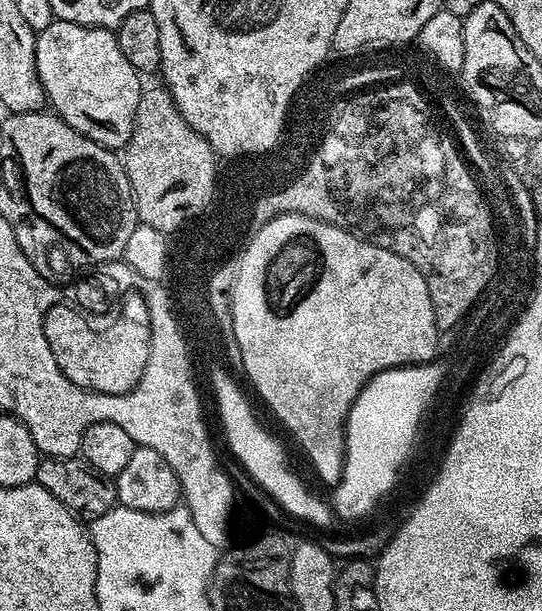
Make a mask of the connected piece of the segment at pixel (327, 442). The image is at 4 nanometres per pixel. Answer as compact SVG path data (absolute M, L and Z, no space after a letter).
M302 214L277 215L273 220L267 220L263 229L255 232L244 244L240 255L236 260L237 271L232 283L232 303L234 336L242 353L243 375L253 375L253 379L257 379L257 387L265 391L265 396L260 402L276 408L279 417L284 418L290 435L301 444L308 462L328 464L329 451L337 453L342 450L341 419L345 419L345 411L349 410L349 400L357 393L357 387L367 385L371 377L375 377L380 371L391 369L393 363L409 363L409 359L429 359L429 355L439 355L439 332L431 305L431 293L427 293L427 281L423 281L419 269L415 269L411 261L360 239L359 236L325 220L312 219Z

